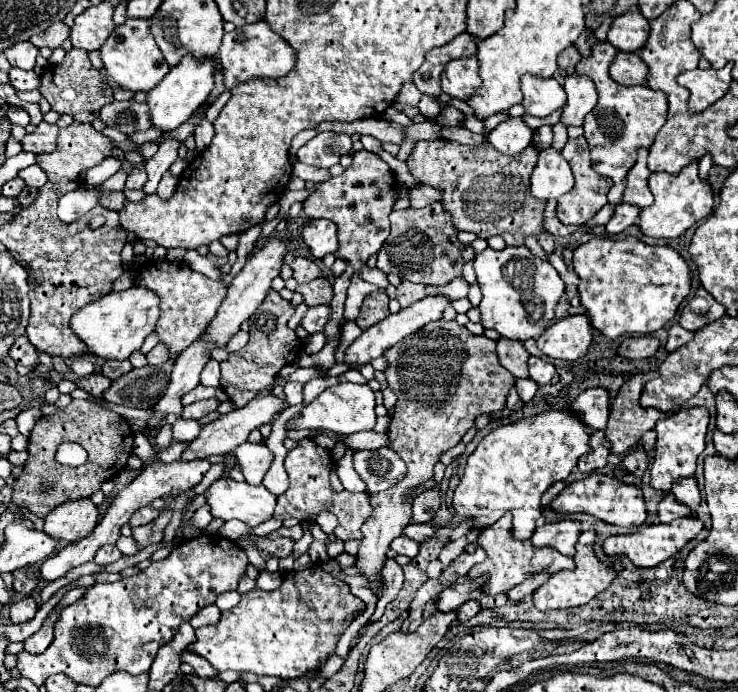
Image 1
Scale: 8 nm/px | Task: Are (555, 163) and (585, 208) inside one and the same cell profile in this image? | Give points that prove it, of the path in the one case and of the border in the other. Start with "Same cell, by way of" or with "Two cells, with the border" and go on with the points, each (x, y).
Two cells, with the border (557, 200), (573, 189), (574, 185), (571, 166), (563, 157), (561, 151)

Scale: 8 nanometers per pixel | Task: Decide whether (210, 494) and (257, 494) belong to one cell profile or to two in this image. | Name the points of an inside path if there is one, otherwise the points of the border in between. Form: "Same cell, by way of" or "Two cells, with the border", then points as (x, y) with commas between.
Same cell, by way of (234, 495)

